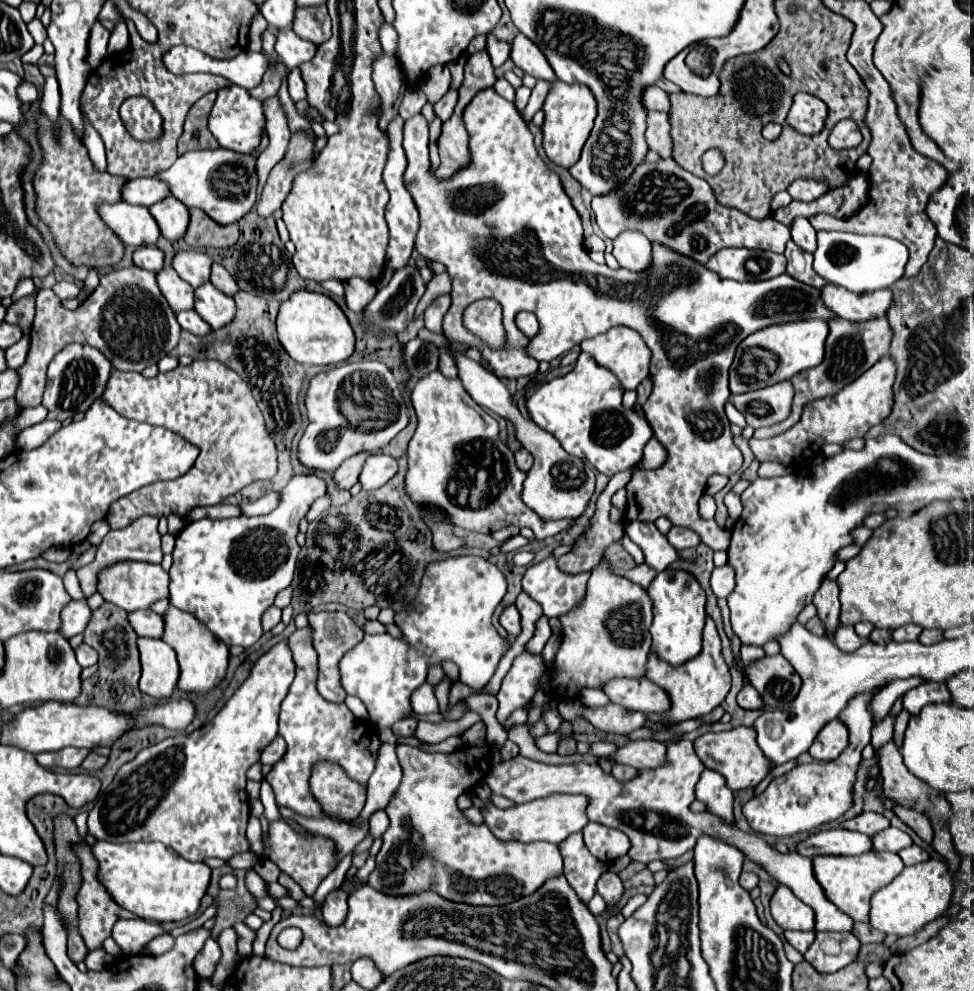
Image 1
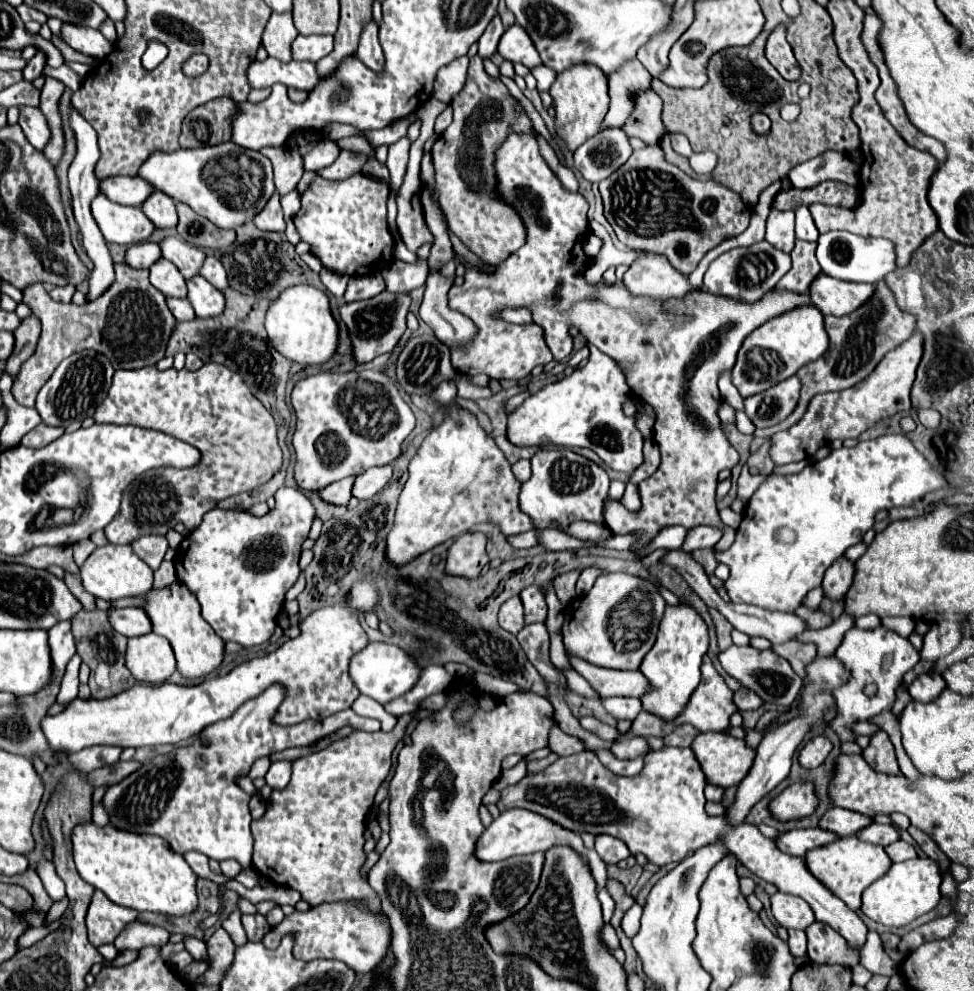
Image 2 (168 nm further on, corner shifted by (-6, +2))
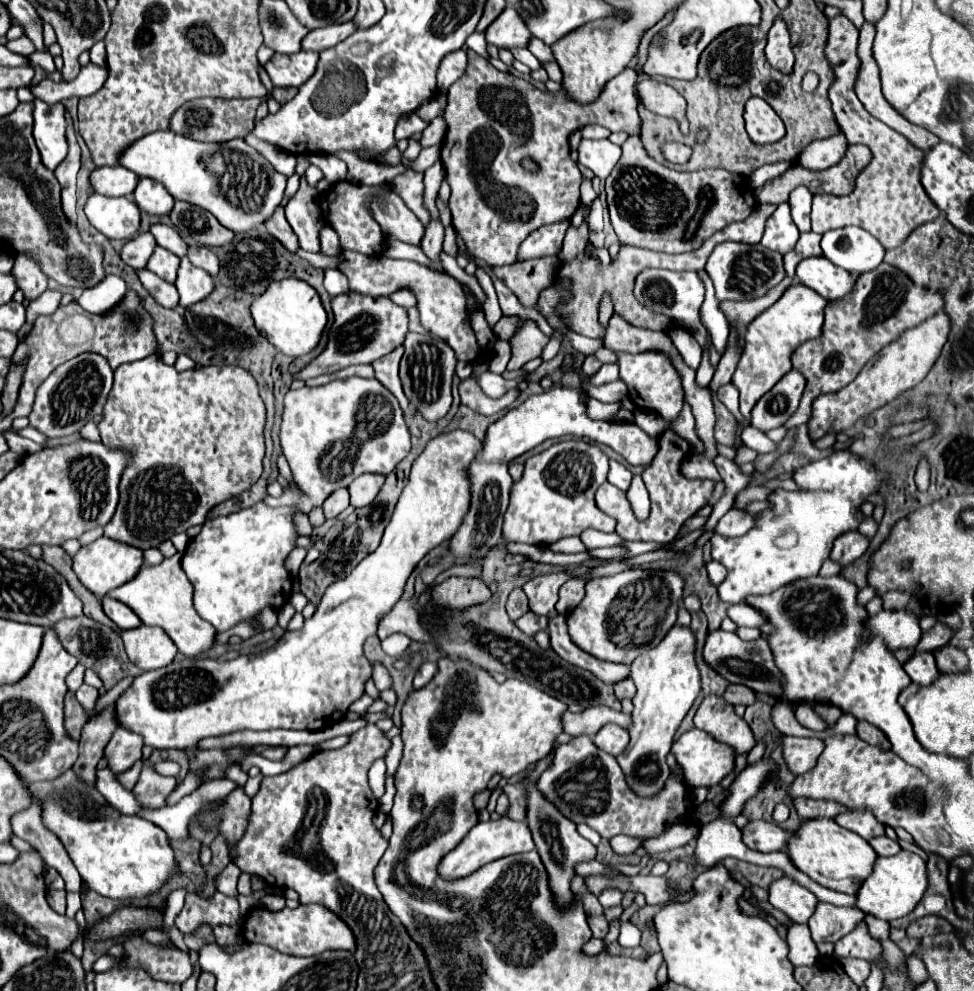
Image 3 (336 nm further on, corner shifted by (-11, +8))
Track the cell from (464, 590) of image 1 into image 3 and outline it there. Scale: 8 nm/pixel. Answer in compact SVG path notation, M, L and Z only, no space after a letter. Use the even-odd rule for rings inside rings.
M380 662L372 664L372 680L374 680L374 684L376 684L376 688L380 692L392 688L392 676L390 676L388 668L384 664L380 664Z

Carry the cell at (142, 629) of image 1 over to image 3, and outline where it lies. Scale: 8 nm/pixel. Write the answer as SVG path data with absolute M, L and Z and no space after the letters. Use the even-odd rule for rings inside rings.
M104 596L102 598L102 606L104 606L104 612L106 616L120 628L120 630L130 630L130 628L136 628L136 626L142 626L142 620L132 612L132 608L128 608L126 604L110 598L110 596Z

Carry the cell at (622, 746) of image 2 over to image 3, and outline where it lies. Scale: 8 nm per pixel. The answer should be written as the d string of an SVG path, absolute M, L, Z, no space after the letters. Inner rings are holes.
M606 724L598 736L594 736L594 744L598 744L600 750L612 754L612 756L618 756L624 752L624 748L628 746L628 730L626 728L620 728L616 724Z

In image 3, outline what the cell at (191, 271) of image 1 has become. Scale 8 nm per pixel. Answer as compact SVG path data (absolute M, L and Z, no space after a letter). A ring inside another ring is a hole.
M154 224L150 228L150 232L154 234L158 246L170 250L172 254L176 254L178 258L184 258L188 254L188 244L180 238L180 234L176 232L176 228L166 226L166 224Z

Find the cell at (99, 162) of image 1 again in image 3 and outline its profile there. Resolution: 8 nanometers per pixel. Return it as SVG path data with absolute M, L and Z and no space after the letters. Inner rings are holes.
M92 194L84 208L90 224L100 230L110 240L128 240L140 230L140 208L136 208L136 202L128 196L122 198L110 198L102 194Z

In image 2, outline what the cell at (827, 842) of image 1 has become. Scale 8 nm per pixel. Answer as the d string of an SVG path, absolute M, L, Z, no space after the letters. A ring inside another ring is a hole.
M807 828L807 830L789 830L789 832L779 832L775 838L775 844L781 852L789 856L803 856L807 850L823 846L833 842L837 836L833 836L827 830L819 828Z

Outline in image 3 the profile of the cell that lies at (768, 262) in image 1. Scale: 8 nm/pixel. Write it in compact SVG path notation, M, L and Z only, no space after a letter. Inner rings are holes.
M722 242L714 248L706 262L706 272L714 282L716 298L724 300L756 300L766 296L784 276L782 254L768 250L762 244L744 244L744 242Z

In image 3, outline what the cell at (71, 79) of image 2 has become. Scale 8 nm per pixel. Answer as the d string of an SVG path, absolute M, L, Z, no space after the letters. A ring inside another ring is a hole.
M34 52L28 56L28 60L30 60L30 66L40 66L46 72L56 72L56 66L54 66L50 52Z

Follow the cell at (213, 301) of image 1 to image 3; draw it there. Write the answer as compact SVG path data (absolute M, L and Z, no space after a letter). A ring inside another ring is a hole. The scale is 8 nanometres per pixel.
M184 258L180 262L180 270L178 270L178 280L176 280L176 288L180 294L180 304L184 308L198 304L200 300L204 300L204 296L210 296L214 290L214 278L192 266L188 258Z

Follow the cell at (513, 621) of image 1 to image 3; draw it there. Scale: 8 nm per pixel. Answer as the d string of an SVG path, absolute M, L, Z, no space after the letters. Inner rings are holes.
M514 588L514 590L510 592L510 596L508 596L508 602L506 602L506 612L508 612L510 620L512 620L512 622L518 620L518 618L524 616L528 610L530 610L530 608L528 608L528 598L526 598L524 590L522 590L522 588Z

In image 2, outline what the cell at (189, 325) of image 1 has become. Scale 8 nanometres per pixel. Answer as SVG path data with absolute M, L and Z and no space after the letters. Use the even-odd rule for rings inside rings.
M167 298L167 308L171 310L171 314L181 322L187 318L195 318L195 312L191 310L191 304L187 300L181 298Z

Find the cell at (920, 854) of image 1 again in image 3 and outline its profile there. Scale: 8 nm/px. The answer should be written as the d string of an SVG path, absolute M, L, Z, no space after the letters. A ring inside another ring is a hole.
M878 836L878 838L872 838L868 842L876 850L878 856L894 856L894 854L898 854L902 850L900 848L900 842L898 840L892 840L888 836Z

